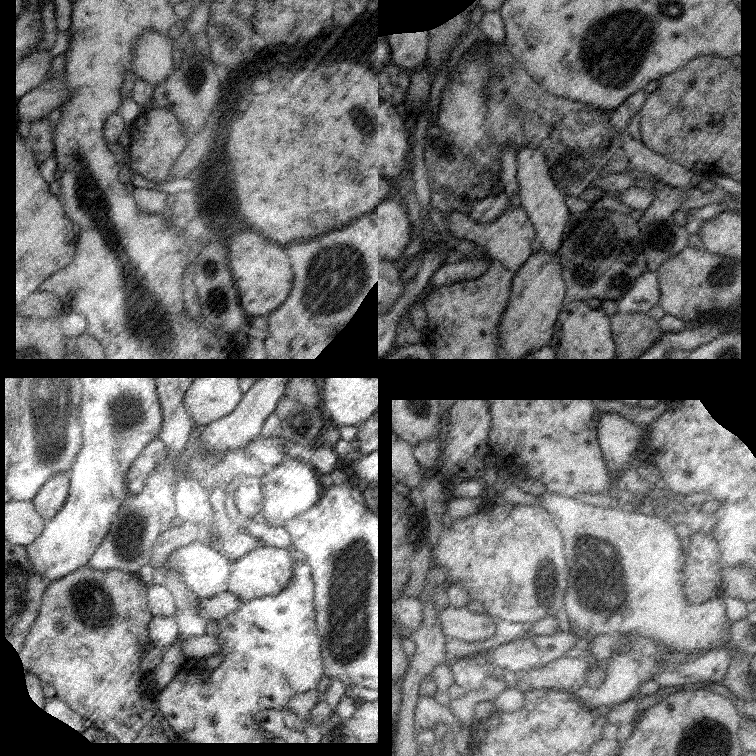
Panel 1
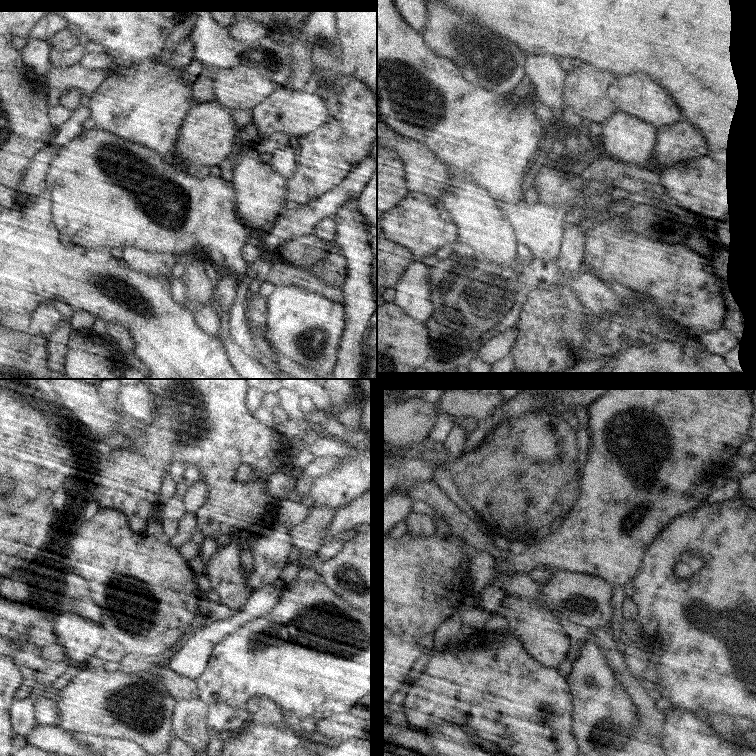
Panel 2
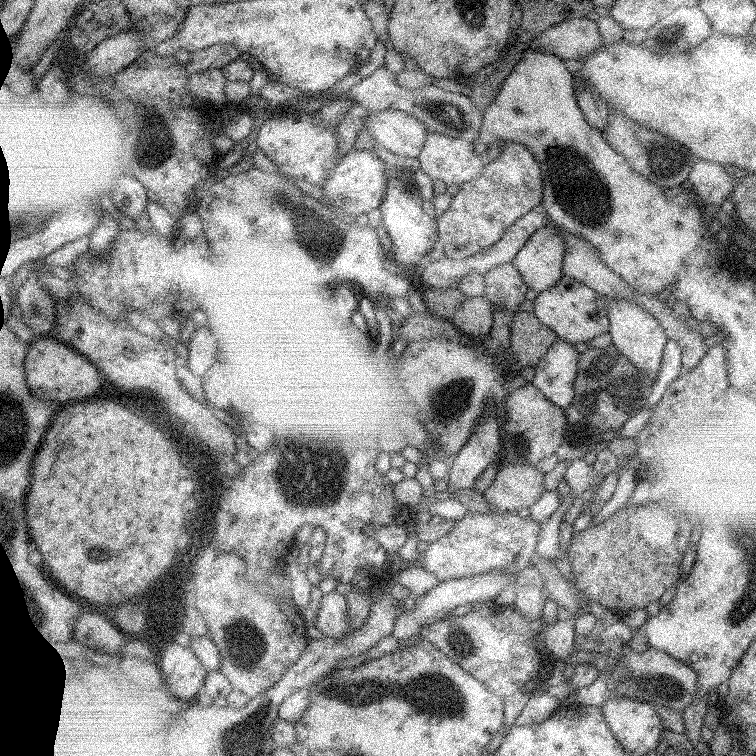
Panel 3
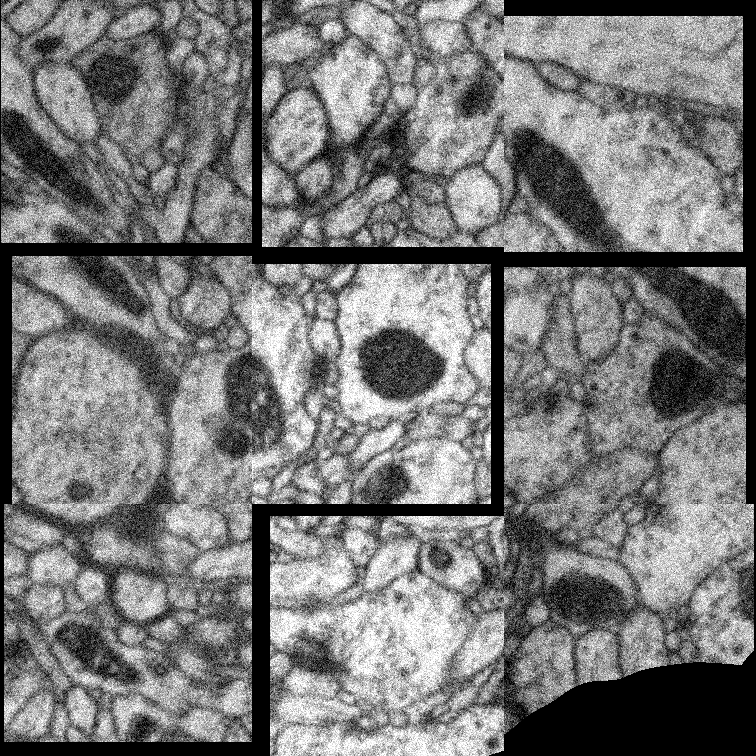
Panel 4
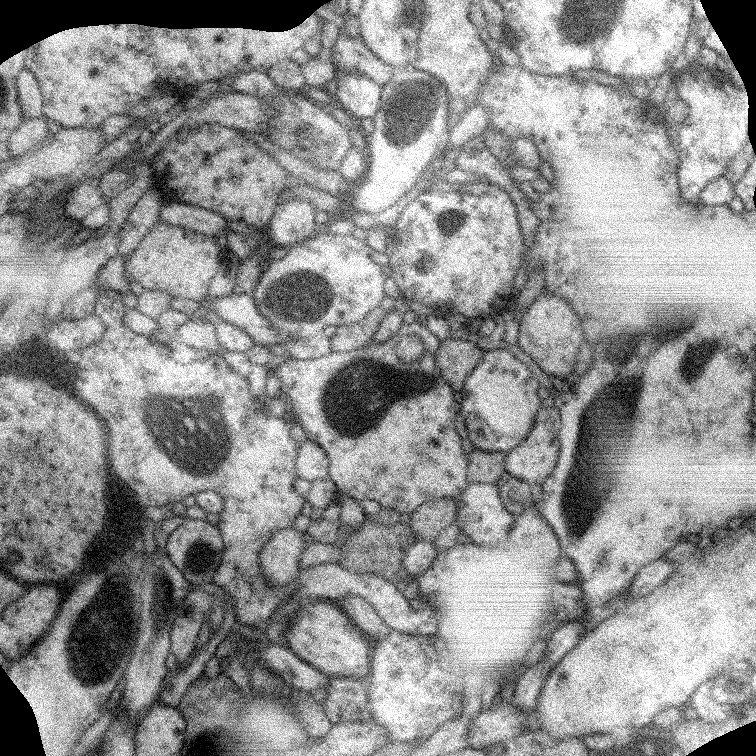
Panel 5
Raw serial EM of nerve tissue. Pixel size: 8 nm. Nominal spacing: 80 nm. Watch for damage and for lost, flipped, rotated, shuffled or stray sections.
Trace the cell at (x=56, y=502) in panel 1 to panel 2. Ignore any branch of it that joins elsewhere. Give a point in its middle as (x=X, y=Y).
(x=410, y=2)

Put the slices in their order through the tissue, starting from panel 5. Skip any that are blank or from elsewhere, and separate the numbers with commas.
5, 4, 3, 2, 1

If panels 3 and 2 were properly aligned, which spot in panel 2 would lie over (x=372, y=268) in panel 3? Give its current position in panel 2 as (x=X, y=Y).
(x=222, y=223)

